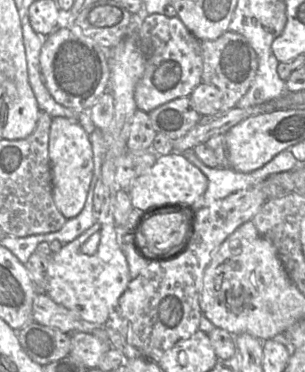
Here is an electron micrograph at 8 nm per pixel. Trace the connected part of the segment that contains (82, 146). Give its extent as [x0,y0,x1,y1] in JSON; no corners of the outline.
[48,117,93,219]

